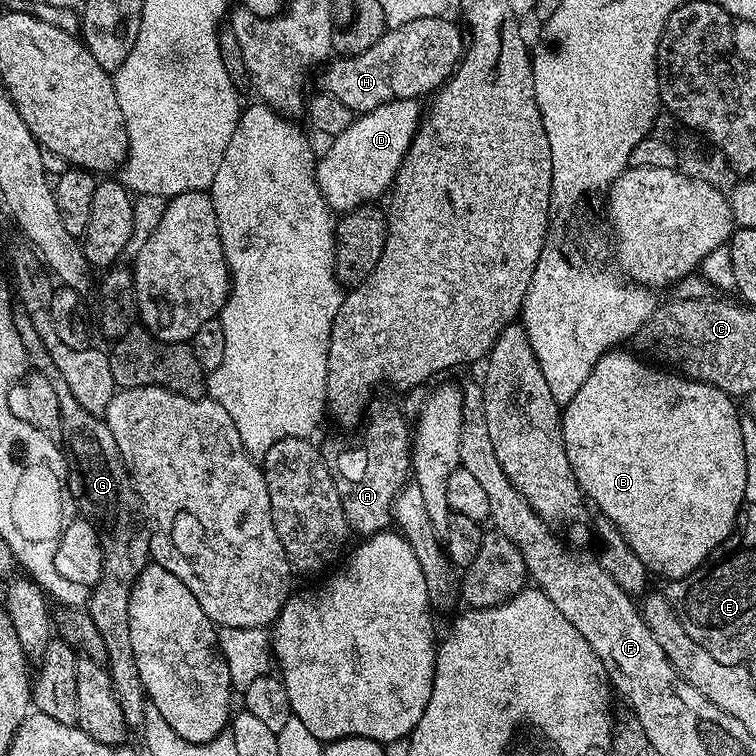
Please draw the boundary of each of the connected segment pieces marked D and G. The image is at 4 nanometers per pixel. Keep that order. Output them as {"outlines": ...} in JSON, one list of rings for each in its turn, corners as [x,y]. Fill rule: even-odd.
{"outlines":[[[[419,99],[395,100],[357,115],[351,123],[341,127],[344,129],[337,134],[336,141],[316,161],[316,181],[333,213],[347,214],[355,208],[371,205],[391,189],[421,119]]],[[[16,310],[13,311],[12,317],[14,326],[18,330],[18,336],[22,338],[22,344],[28,354],[31,367],[35,371],[41,372],[46,378],[50,378],[50,386],[54,386],[54,392],[58,394],[60,440],[68,459],[68,489],[72,492],[77,509],[96,525],[100,534],[100,551],[104,554],[102,574],[98,578],[98,582],[91,585],[86,611],[94,622],[94,626],[98,626],[98,634],[102,634],[102,642],[106,646],[108,655],[106,667],[112,676],[114,694],[122,706],[124,724],[127,727],[139,729],[144,723],[146,695],[142,679],[139,678],[134,649],[130,644],[130,598],[136,580],[150,563],[152,529],[148,514],[144,511],[144,502],[140,499],[140,493],[136,491],[135,486],[132,485],[132,479],[128,476],[124,459],[118,450],[118,442],[114,442],[114,434],[110,434],[110,426],[101,417],[90,414],[90,410],[86,410],[78,403],[78,398],[74,398],[74,394],[70,394],[70,386],[66,386],[66,378],[62,378],[58,366],[54,366],[54,358],[50,358],[50,350],[46,350],[46,346],[42,346],[42,338],[38,338],[38,330],[34,330],[34,322],[30,322],[30,314],[26,314],[23,310]]]]}

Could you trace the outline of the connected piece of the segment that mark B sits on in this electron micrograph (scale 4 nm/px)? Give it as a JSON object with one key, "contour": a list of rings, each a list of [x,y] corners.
{"contour":[[[613,350],[598,358],[594,370],[590,370],[590,378],[582,382],[578,394],[570,398],[568,404],[563,405],[562,419],[564,422],[564,445],[566,458],[570,458],[570,470],[574,470],[574,478],[578,482],[580,491],[589,501],[596,503],[596,512],[606,517],[622,535],[624,541],[642,558],[653,577],[664,576],[665,581],[680,580],[689,576],[694,569],[702,566],[708,555],[732,533],[736,524],[736,516],[745,505],[744,491],[746,490],[746,450],[742,444],[741,427],[739,425],[740,412],[736,408],[737,401],[727,396],[722,390],[704,384],[700,380],[689,380],[687,376],[673,374],[663,367],[651,368],[643,364],[639,355],[631,351]]]}

